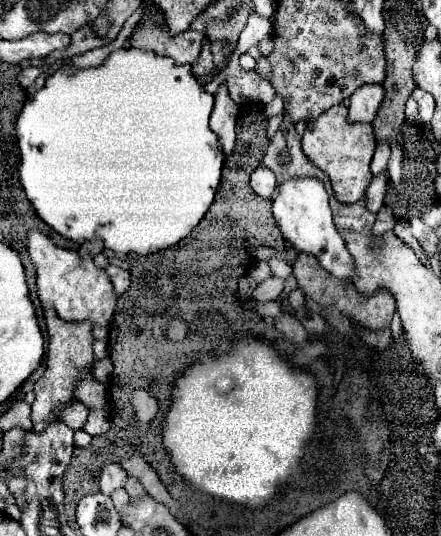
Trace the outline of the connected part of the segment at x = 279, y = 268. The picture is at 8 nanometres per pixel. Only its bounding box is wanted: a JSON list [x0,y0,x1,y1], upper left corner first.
[268,257,292,279]

